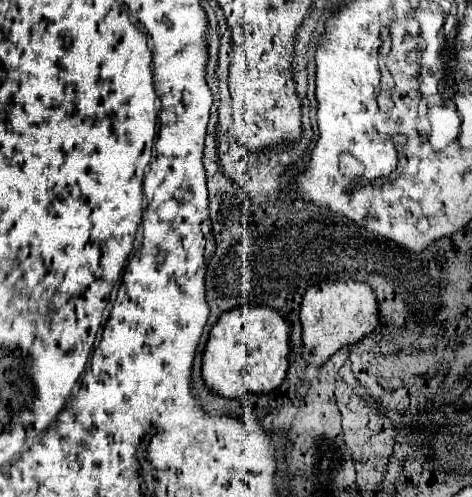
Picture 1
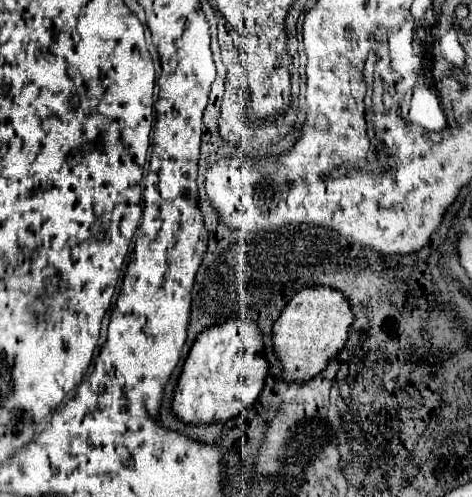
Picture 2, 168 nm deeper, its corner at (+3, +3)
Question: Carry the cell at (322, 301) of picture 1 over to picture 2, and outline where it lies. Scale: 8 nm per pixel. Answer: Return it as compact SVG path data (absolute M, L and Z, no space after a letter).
M329 285L307 287L299 291L283 309L281 317L273 325L273 341L275 353L283 363L283 381L309 381L317 373L321 373L329 359L335 357L339 349L343 349L349 327L353 325L353 309L347 297L337 289L329 289Z

